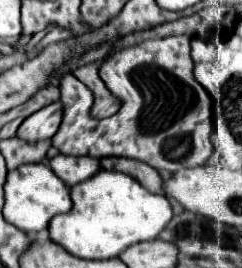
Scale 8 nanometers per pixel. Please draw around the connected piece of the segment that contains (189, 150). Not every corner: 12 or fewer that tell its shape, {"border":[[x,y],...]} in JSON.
{"border":[[188,36],[116,52],[100,78],[120,110],[62,76],[68,156],[178,172],[212,156],[212,98]]}

